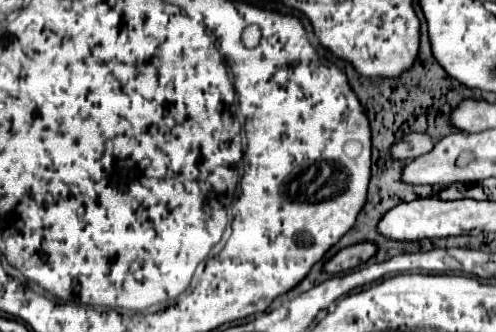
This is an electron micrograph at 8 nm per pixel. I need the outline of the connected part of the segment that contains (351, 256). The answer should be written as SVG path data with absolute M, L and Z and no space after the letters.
M361 242L361 244L355 244L355 246L347 246L323 264L323 272L325 274L339 274L339 272L353 270L353 268L361 266L363 262L367 262L375 254L375 250L377 248L371 242Z

